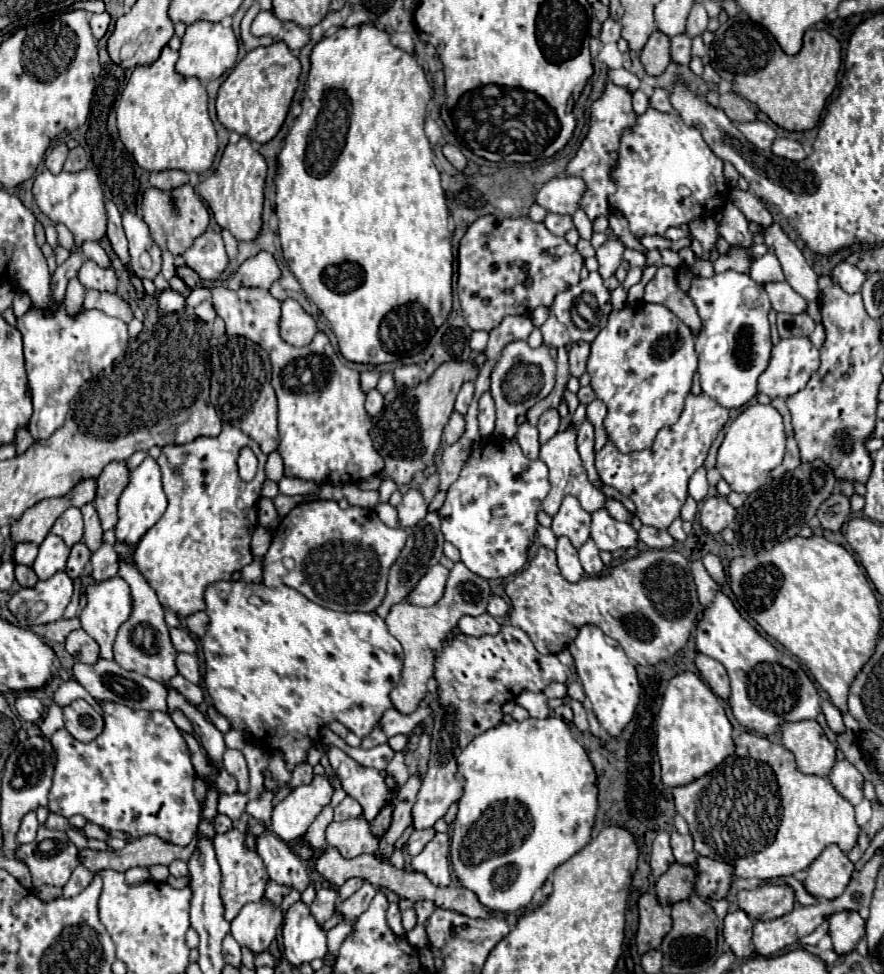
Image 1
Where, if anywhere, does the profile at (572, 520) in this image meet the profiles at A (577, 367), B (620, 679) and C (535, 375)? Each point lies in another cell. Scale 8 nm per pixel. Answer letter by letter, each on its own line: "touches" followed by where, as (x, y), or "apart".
A: apart
B: apart
C: apart

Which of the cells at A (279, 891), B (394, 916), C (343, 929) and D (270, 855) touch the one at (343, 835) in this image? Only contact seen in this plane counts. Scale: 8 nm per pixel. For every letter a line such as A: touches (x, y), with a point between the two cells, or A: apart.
A: apart
B: apart
C: apart
D: apart

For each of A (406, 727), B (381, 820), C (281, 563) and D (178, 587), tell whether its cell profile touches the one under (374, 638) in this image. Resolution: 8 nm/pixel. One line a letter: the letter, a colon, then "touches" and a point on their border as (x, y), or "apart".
A: touches (382, 714)
B: apart
C: touches (314, 602)
D: touches (209, 586)

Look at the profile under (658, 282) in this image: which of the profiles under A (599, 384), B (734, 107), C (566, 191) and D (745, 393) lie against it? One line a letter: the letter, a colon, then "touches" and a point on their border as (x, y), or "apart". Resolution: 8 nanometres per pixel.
A: touches (674, 314)
B: apart
C: apart
D: touches (696, 310)

